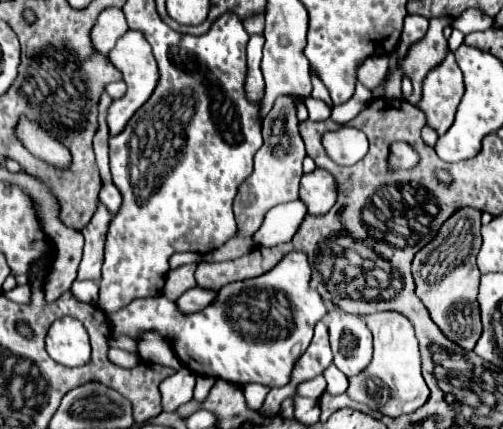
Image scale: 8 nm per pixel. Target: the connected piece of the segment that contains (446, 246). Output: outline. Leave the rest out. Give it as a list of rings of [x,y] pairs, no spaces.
[[[475,207],[457,209],[439,229],[437,237],[427,243],[413,259],[413,277],[417,295],[423,299],[431,319],[439,329],[465,351],[473,351],[481,337],[481,311],[477,303],[479,269],[475,257],[481,249],[481,211]]]

